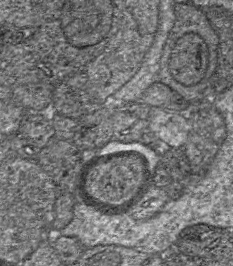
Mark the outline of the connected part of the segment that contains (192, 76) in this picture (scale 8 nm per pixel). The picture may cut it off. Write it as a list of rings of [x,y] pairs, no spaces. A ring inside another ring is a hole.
[[[187,33],[176,42],[170,55],[169,70],[183,86],[194,86],[208,68],[208,47],[201,36]]]

